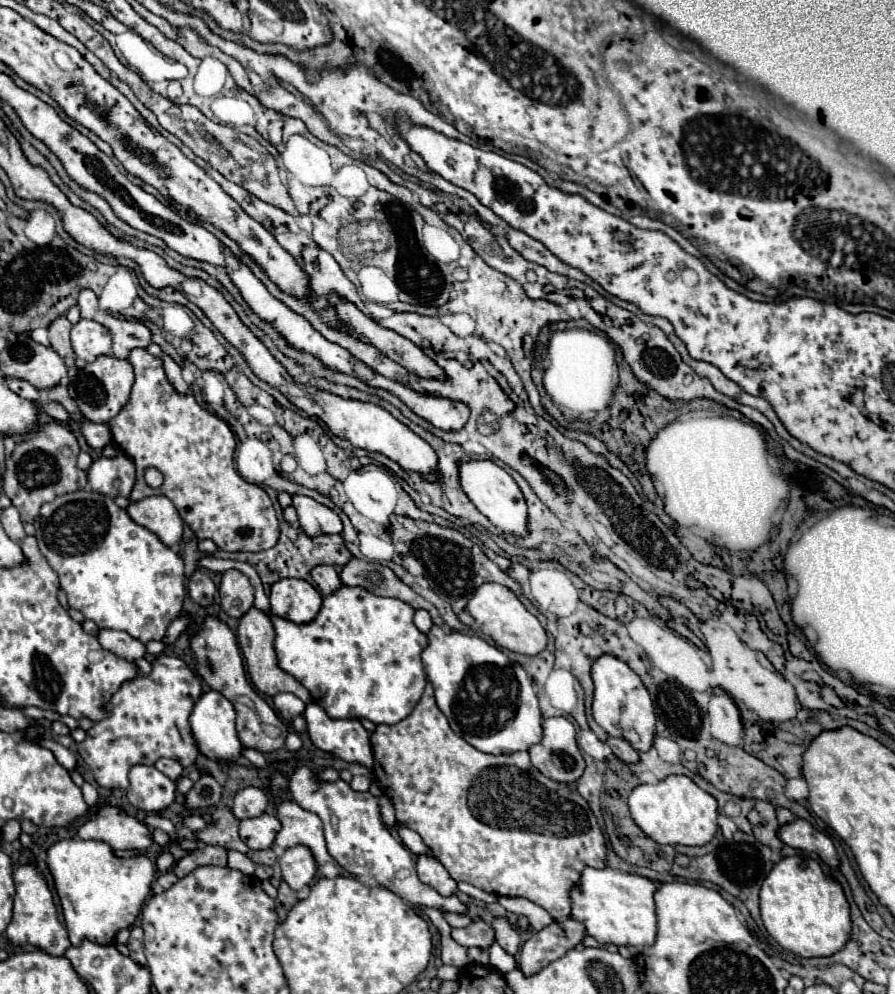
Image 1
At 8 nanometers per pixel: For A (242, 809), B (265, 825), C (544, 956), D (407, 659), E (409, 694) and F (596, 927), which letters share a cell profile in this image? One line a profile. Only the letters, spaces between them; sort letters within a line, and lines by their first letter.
A
B
C
D E
F

